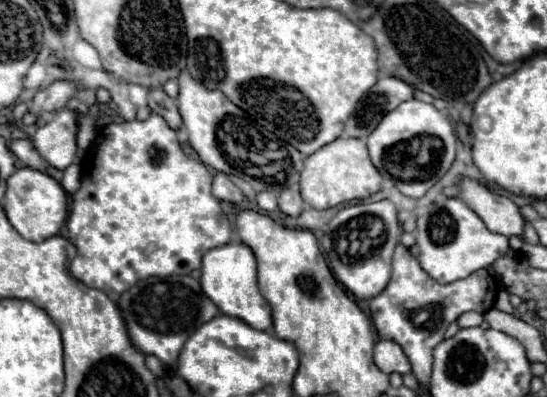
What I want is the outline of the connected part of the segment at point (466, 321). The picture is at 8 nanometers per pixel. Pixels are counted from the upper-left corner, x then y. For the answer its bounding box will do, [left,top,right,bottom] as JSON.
[458,311,482,327]

